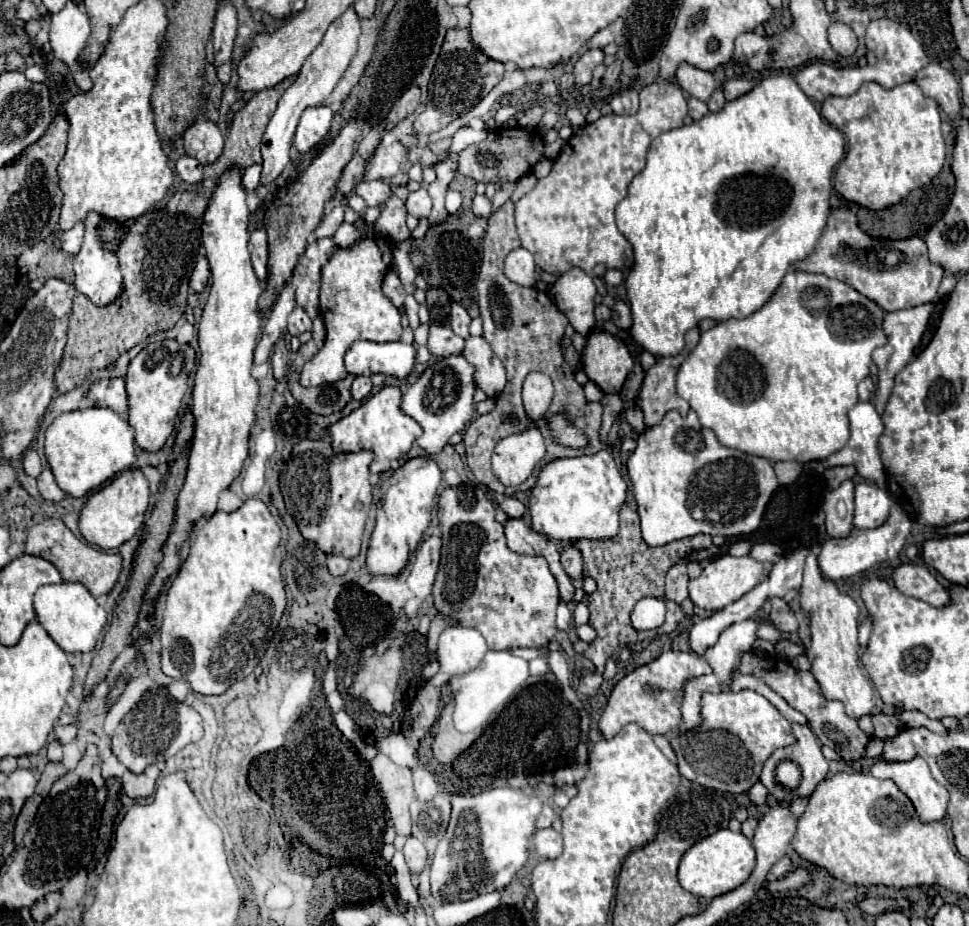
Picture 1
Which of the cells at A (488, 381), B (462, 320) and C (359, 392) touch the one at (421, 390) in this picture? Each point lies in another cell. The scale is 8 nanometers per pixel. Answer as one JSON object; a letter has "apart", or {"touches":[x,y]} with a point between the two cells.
{"A":{"touches":[474,369]},"B":"apart","C":"apart"}

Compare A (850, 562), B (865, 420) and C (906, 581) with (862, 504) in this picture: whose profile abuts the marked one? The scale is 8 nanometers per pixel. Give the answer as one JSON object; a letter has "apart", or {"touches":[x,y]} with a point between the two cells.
{"A":{"touches":[876,526]},"B":{"touches":[874,483]},"C":"apart"}

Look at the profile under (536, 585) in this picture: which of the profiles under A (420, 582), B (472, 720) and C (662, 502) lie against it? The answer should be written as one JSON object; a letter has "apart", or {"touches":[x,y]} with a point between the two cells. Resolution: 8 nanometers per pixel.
{"A":{"touches":[438,565]},"B":{"touches":[499,649]},"C":"apart"}

